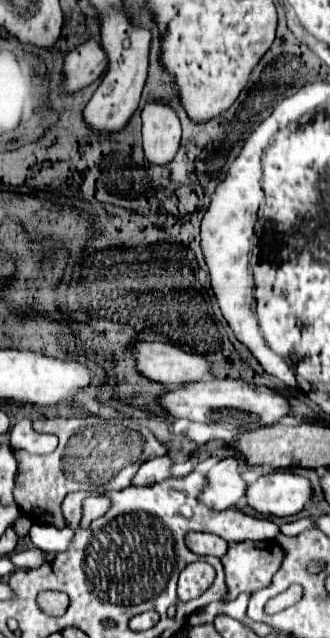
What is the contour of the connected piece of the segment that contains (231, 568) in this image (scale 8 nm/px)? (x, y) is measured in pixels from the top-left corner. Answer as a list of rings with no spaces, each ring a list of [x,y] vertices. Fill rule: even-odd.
[[[264,540],[264,542],[232,542],[228,544],[228,552],[220,558],[226,572],[226,584],[228,584],[228,596],[230,600],[236,600],[238,594],[248,592],[254,594],[262,590],[264,586],[272,584],[272,576],[280,570],[284,562],[284,552],[276,540]]]

